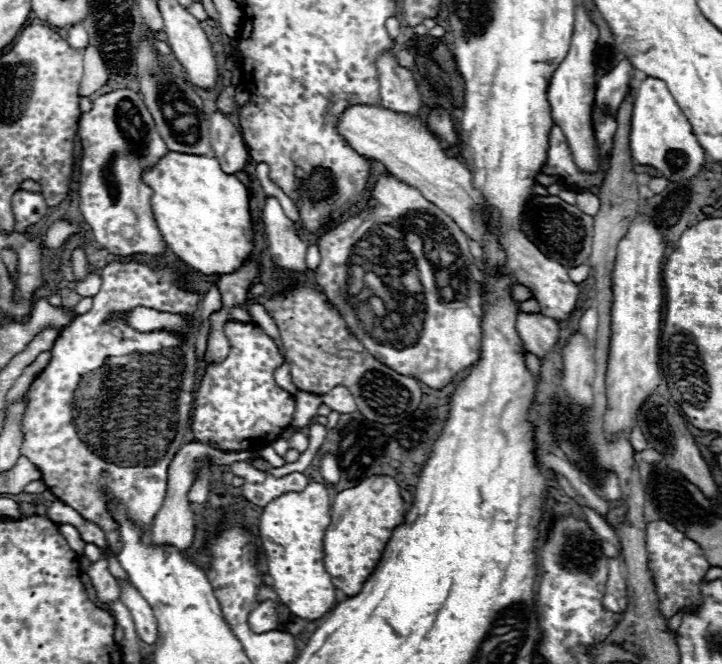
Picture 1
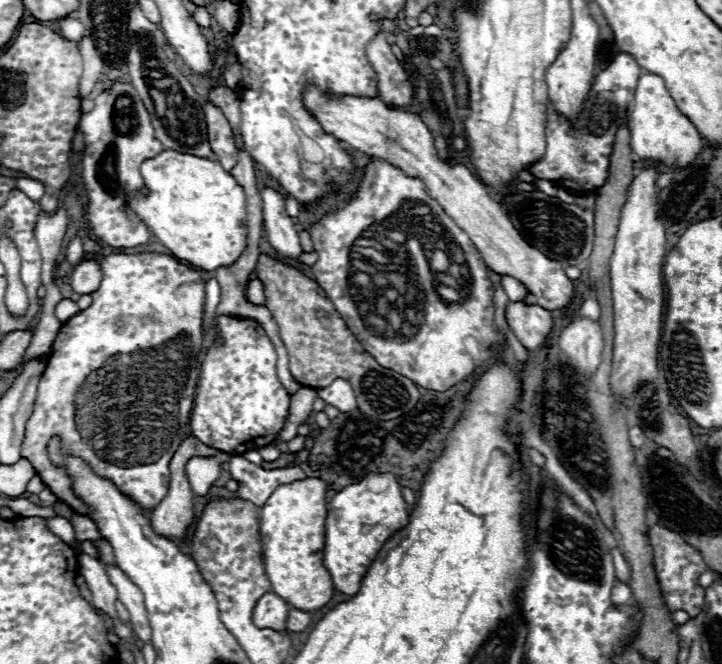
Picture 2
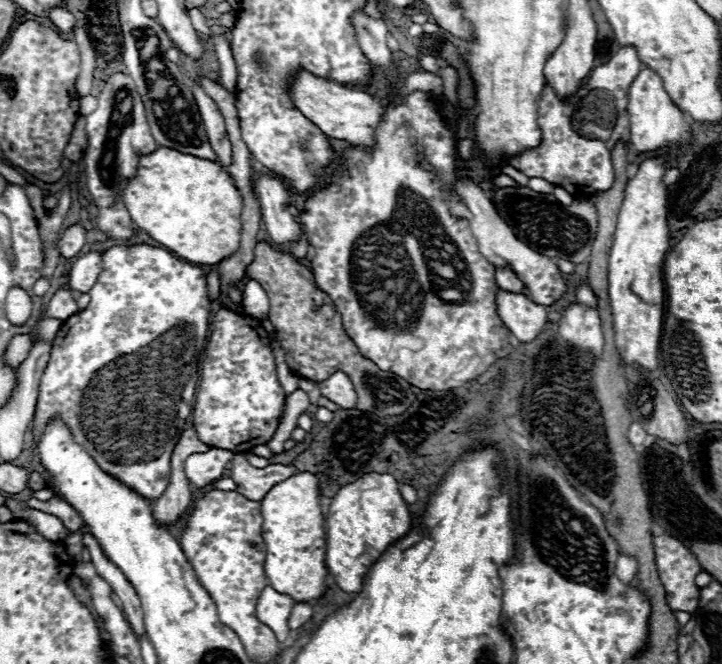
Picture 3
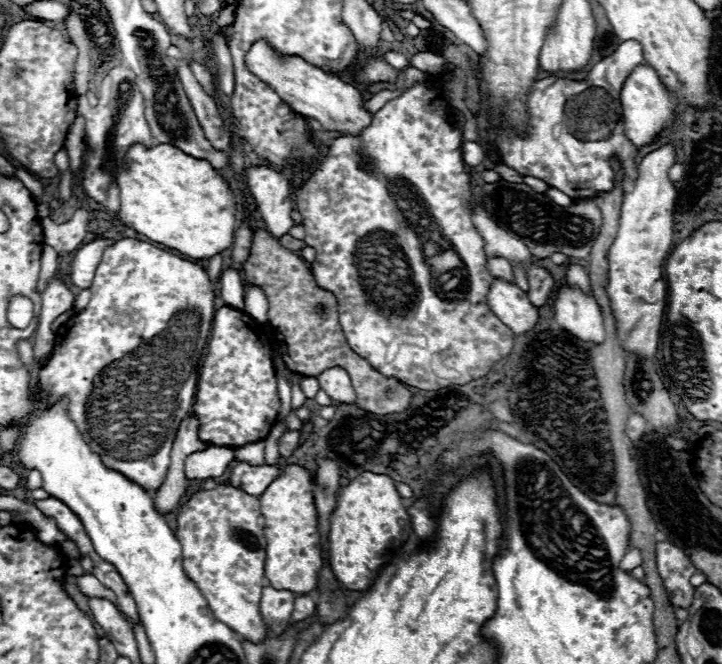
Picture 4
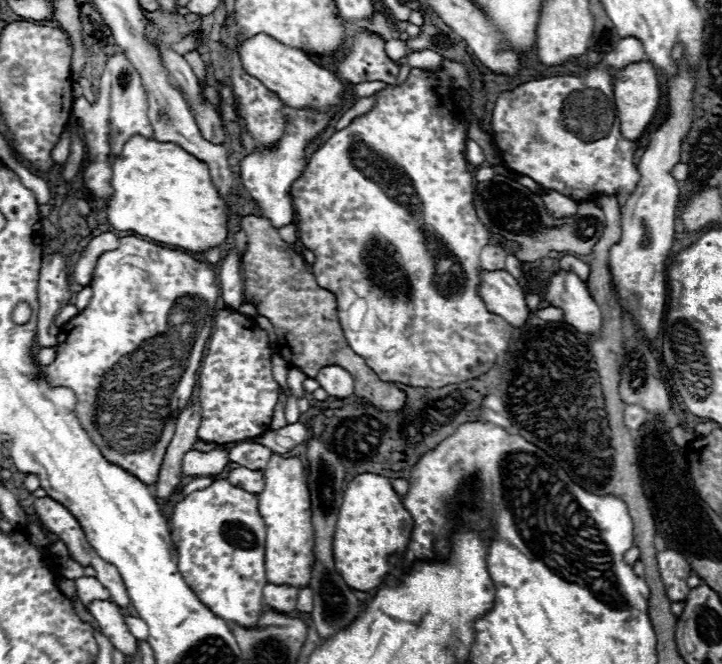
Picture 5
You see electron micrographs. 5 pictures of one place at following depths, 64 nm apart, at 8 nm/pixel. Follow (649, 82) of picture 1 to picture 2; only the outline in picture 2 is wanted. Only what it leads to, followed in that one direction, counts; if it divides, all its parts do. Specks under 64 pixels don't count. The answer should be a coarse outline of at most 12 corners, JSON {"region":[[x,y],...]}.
{"region":[[660,76],[638,78],[630,148],[672,170],[702,138]]}

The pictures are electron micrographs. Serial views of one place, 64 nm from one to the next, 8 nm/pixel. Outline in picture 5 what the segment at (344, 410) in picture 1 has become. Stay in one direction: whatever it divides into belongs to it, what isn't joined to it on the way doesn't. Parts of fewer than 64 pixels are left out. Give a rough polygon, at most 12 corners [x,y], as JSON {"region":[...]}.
{"region":[[324,366],[316,380],[336,398],[352,396],[352,376]]}

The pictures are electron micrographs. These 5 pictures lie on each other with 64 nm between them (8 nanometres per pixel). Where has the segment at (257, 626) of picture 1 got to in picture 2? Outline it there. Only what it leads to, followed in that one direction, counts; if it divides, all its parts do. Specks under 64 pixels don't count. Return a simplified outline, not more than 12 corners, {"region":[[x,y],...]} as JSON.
{"region":[[266,592],[254,608],[254,624],[288,632],[290,604]]}

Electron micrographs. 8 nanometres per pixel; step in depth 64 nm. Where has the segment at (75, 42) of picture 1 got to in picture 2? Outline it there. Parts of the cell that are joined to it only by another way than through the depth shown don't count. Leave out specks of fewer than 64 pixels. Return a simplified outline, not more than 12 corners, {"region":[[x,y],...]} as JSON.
{"region":[[64,16],[58,20],[62,34],[68,40],[80,42],[84,34],[76,18]]}

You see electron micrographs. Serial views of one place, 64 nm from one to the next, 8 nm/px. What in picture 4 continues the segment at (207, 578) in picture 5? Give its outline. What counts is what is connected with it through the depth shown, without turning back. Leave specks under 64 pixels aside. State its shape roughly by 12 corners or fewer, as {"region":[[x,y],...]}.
{"region":[[234,486],[178,510],[182,568],[214,616],[262,640],[258,498]]}

